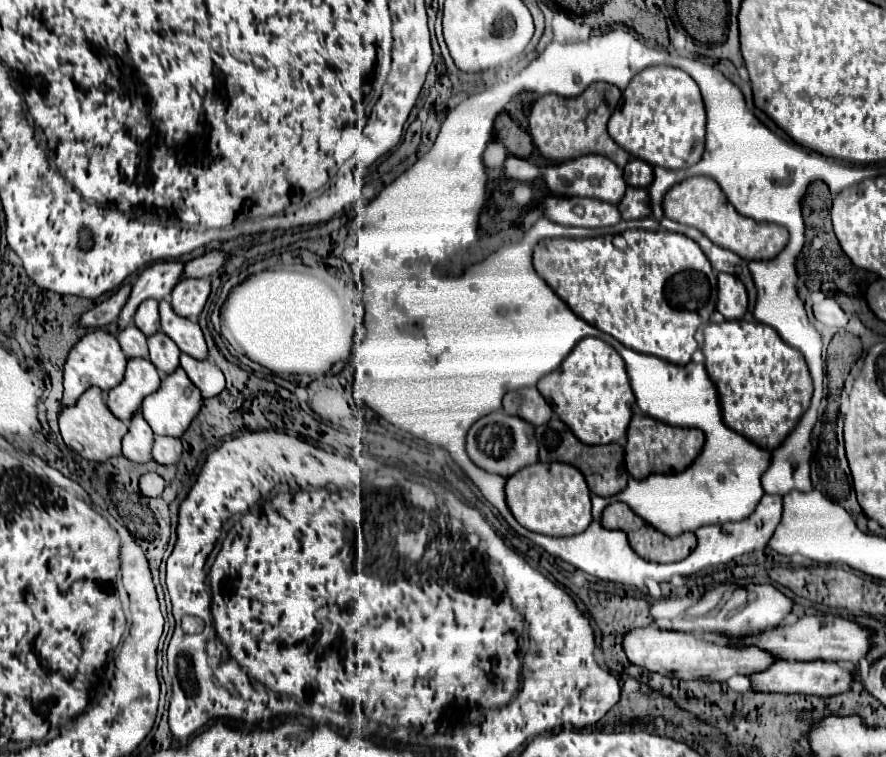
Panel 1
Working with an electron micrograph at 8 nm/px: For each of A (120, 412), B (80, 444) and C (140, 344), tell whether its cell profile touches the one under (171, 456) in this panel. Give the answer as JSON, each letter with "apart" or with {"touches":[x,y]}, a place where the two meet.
{"A":"apart","B":"apart","C":"apart"}

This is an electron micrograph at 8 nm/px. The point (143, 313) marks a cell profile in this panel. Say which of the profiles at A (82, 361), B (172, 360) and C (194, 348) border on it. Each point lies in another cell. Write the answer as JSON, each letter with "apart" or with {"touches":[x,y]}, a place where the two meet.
{"A":"apart","B":{"touches":[153,335]},"C":{"touches":[159,316]}}

